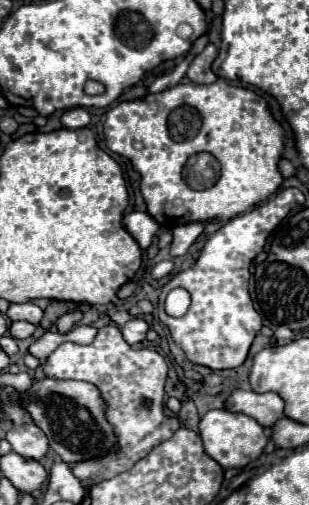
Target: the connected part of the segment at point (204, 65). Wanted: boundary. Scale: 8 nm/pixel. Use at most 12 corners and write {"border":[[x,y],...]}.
{"border":[[209,43],[189,65],[187,77],[193,83],[217,81],[211,65],[217,47]]}

